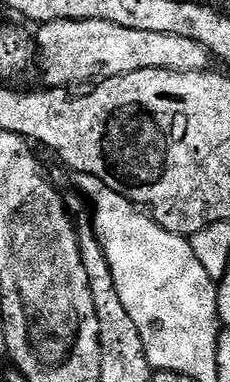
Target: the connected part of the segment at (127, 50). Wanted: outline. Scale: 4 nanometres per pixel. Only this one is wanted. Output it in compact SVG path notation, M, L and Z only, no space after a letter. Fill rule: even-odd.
M52 21L41 25L35 33L39 46L39 65L45 76L44 84L49 87L74 87L84 81L97 83L106 77L127 75L131 71L144 69L166 69L167 71L206 72L210 68L211 54L203 43L182 39L179 35L155 35L151 31L131 31L128 27L115 27L115 23L102 21Z

